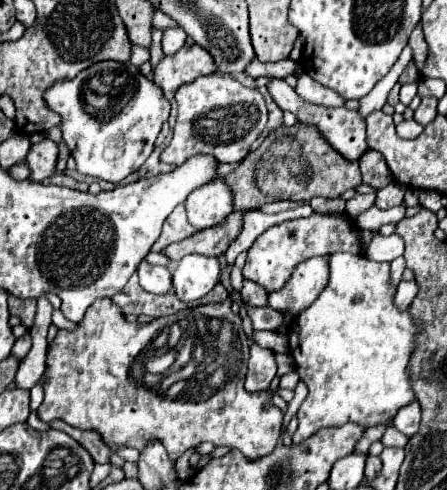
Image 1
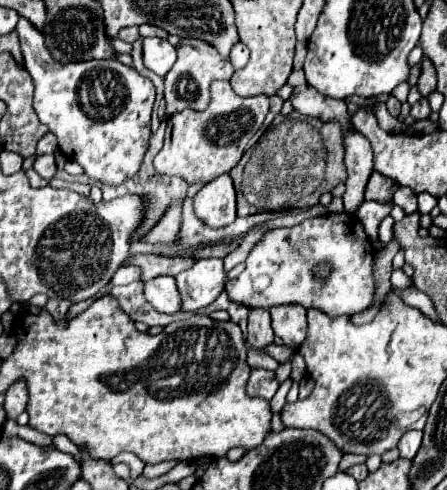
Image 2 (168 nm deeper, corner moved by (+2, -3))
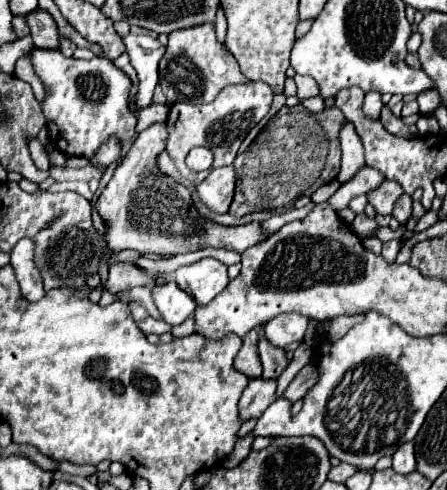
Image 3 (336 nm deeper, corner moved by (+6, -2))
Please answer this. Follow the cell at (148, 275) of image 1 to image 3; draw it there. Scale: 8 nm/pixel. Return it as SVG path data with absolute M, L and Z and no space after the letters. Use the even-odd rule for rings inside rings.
M168 281L160 287L154 287L154 303L162 313L164 321L170 325L180 325L194 315L194 299L182 291L174 281Z

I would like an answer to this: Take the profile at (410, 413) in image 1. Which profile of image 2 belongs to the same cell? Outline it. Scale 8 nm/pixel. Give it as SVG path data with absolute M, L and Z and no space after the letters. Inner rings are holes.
M408 430L408 432L404 432L404 436L402 436L400 442L398 442L400 456L412 460L412 456L414 456L414 454L418 452L418 448L420 448L420 442L422 442L422 432L420 432L420 430Z

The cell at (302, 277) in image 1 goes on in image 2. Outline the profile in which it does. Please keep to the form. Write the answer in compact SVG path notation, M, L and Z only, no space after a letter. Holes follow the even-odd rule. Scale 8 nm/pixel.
M282 304L270 310L272 328L278 338L290 348L298 348L298 344L306 336L306 310L298 304Z

